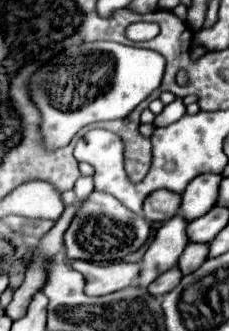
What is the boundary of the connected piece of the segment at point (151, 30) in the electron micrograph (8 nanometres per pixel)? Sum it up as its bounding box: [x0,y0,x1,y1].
[125,22,160,42]

